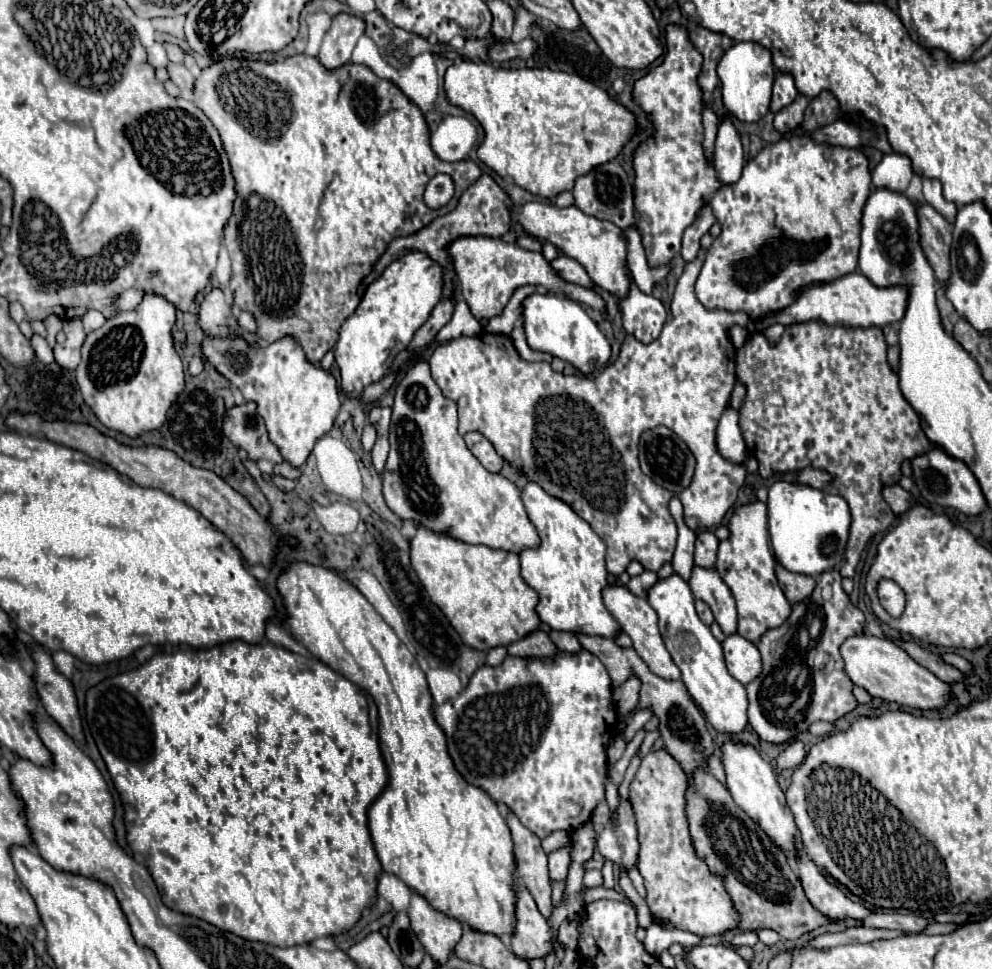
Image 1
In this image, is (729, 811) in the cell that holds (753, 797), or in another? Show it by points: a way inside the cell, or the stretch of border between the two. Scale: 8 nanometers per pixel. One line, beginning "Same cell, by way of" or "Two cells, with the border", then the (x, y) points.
Two cells, with the border (725, 784), (728, 791), (732, 794), (732, 799), (734, 799), (736, 805), (739, 805), (740, 809), (743, 809), (768, 835)

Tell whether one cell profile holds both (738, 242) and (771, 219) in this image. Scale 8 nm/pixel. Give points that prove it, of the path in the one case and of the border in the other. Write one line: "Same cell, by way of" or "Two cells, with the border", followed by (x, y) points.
Same cell, by way of (754, 234)

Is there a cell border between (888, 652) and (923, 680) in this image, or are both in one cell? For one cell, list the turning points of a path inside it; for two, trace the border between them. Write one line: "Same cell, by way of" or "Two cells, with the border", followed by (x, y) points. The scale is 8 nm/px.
Same cell, by way of (899, 673)

